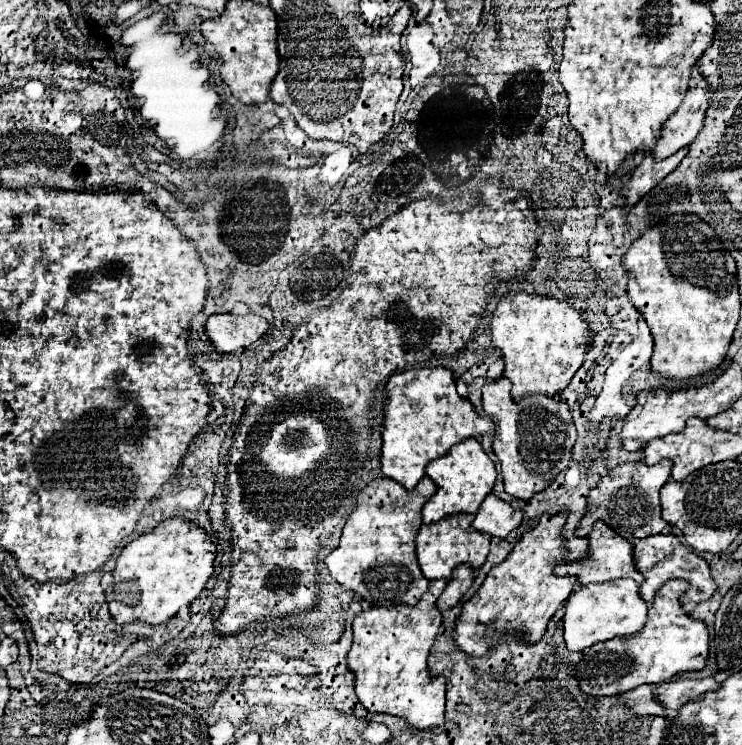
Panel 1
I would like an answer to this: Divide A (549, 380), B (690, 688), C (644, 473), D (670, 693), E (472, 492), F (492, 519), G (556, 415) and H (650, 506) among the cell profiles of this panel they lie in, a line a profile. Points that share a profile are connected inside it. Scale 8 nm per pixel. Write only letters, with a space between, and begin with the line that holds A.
A
B D
C H
E
F
G

